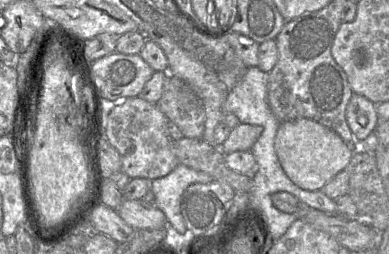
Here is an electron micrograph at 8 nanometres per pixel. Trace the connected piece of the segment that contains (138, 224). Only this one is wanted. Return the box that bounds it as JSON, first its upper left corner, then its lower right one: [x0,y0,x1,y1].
[118,197,168,229]

